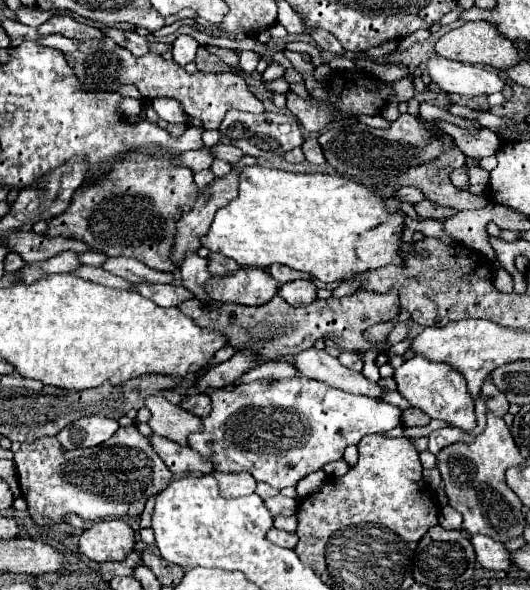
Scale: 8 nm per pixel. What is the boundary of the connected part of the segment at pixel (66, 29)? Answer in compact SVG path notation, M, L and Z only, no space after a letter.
M50 17L46 23L42 23L38 27L38 31L42 35L46 33L60 33L64 37L70 37L70 39L76 39L76 41L84 41L84 39L94 39L94 37L102 37L104 33L96 27L90 27L90 25L84 25L72 17Z

